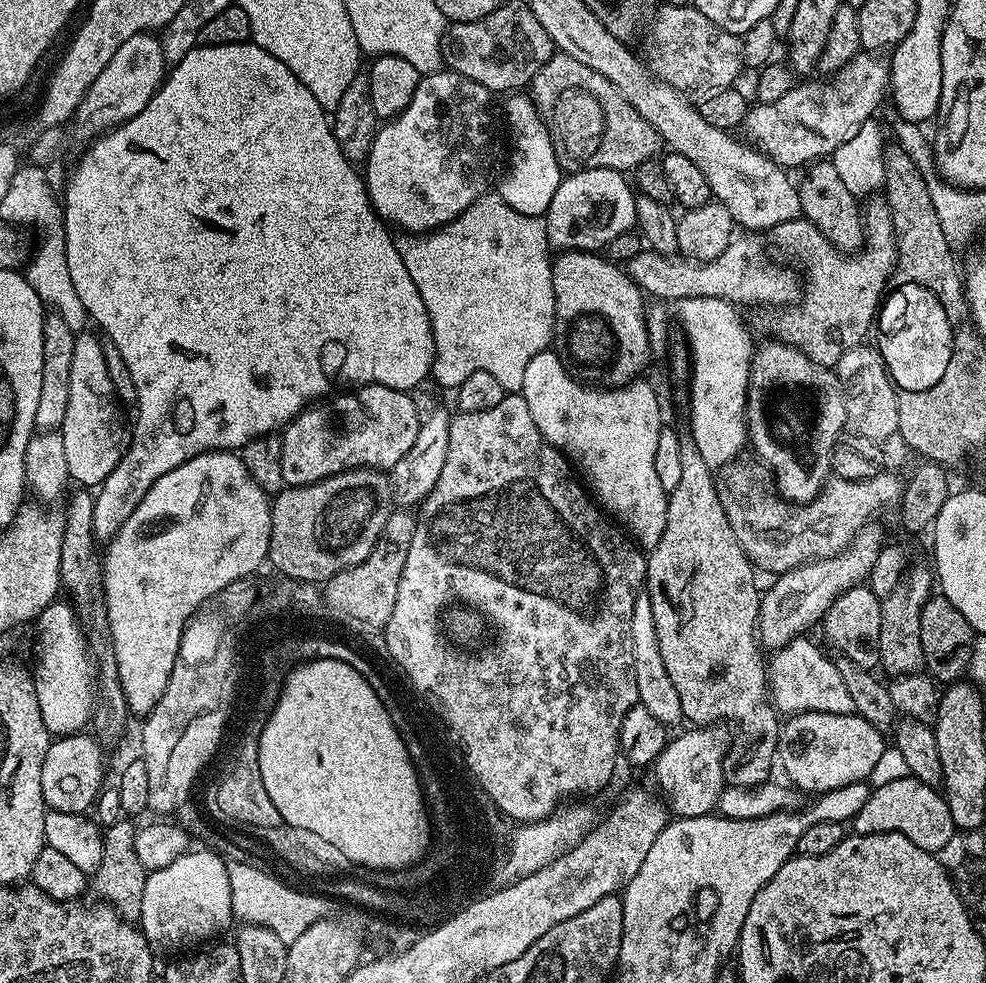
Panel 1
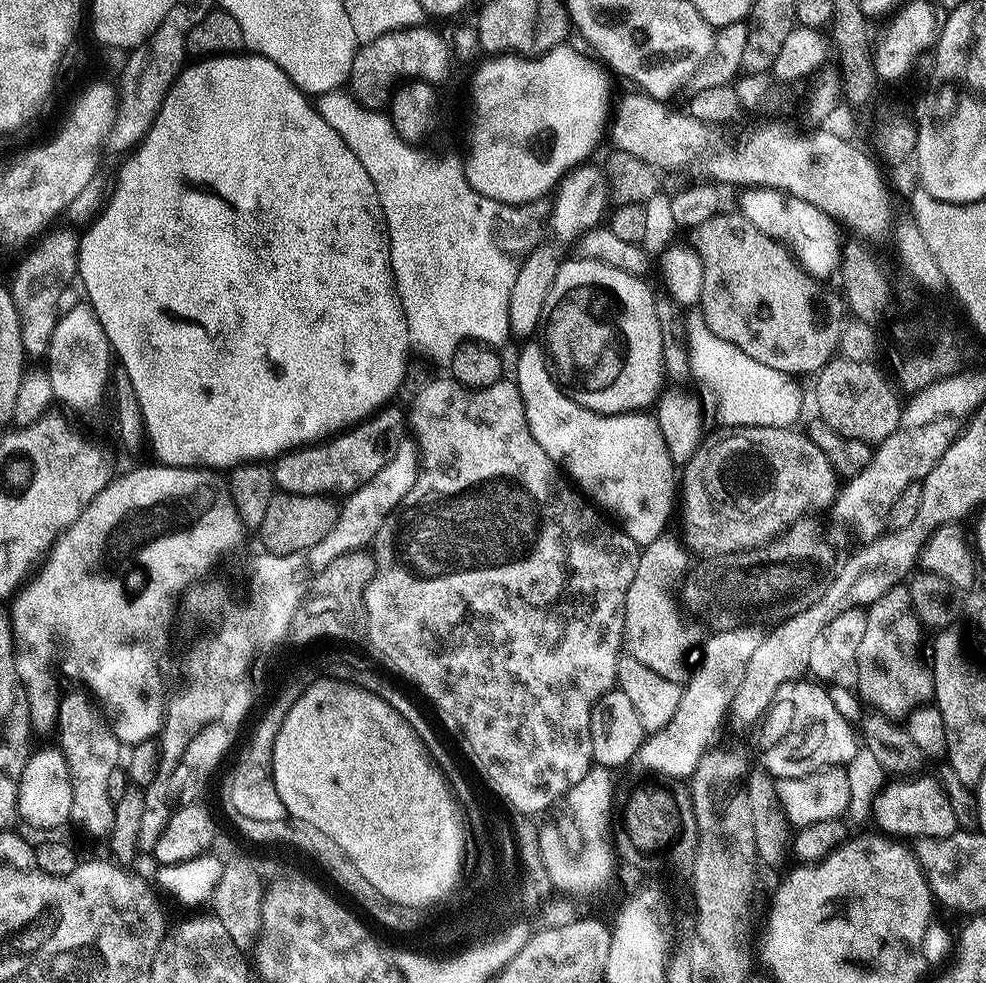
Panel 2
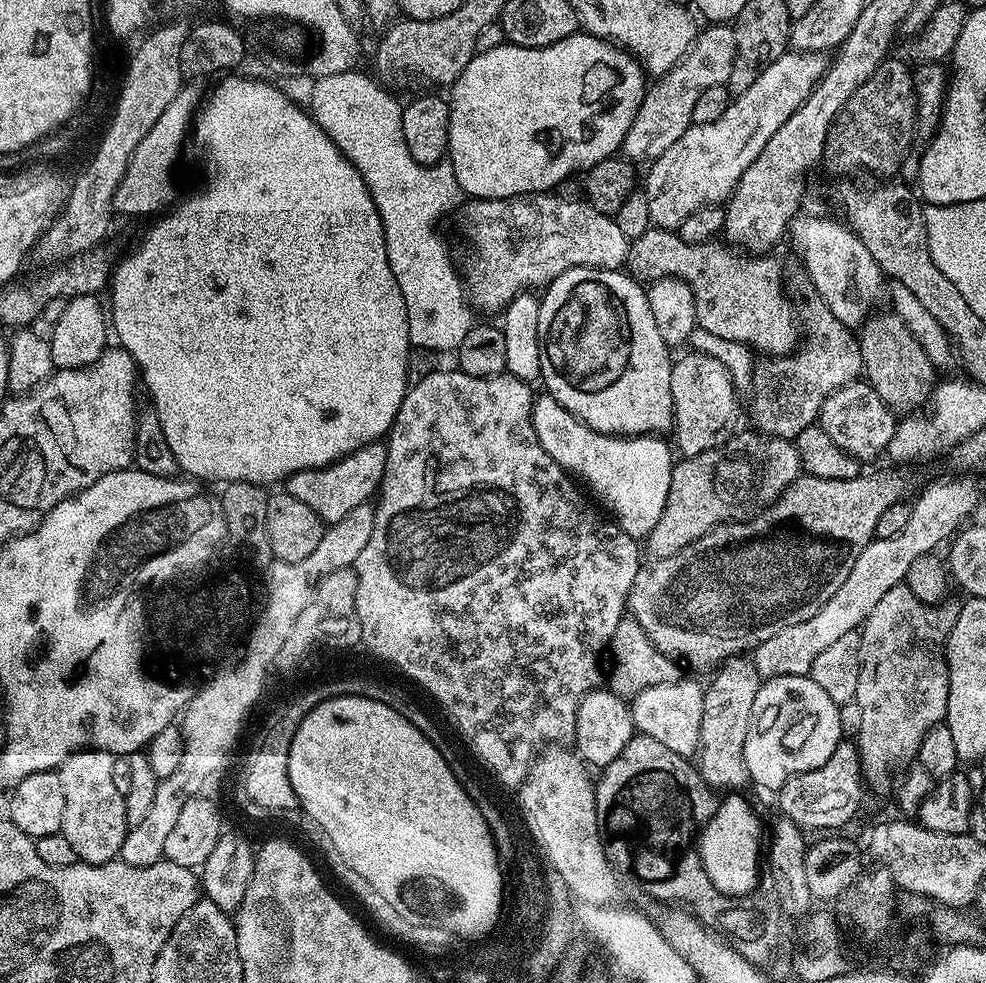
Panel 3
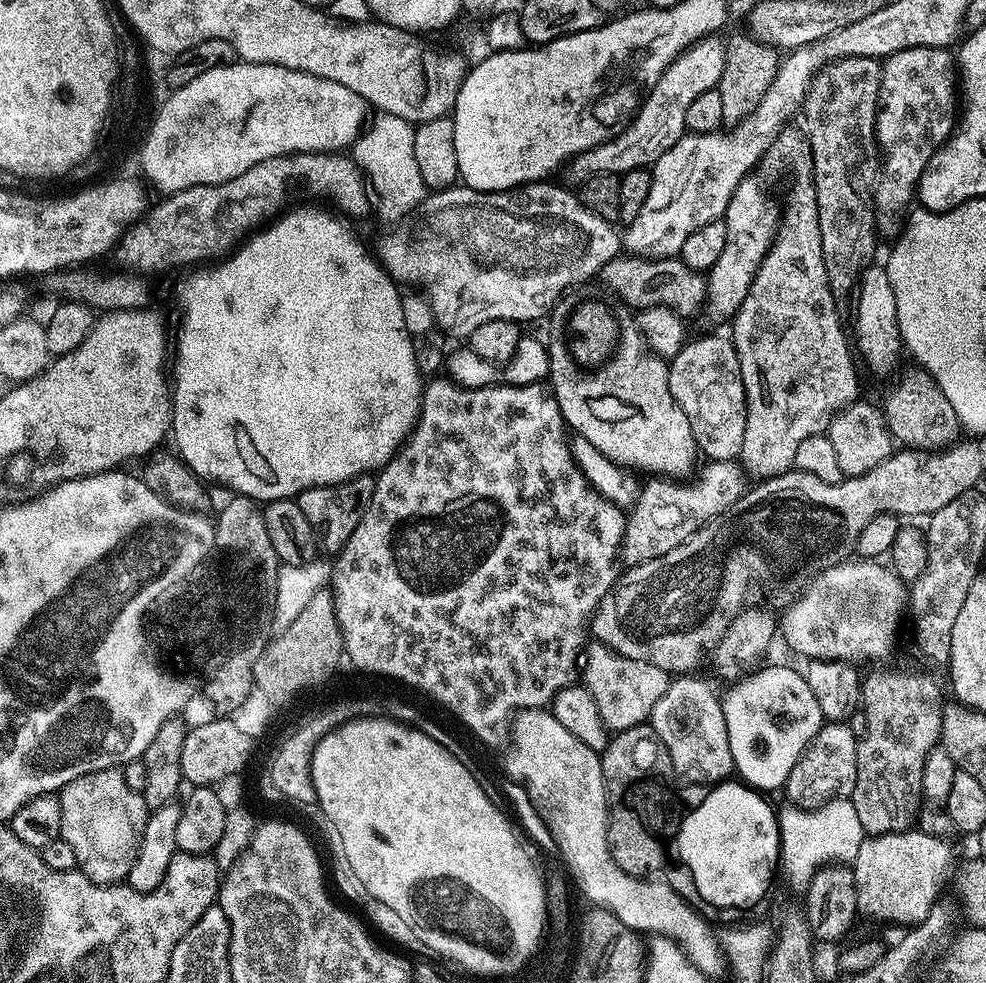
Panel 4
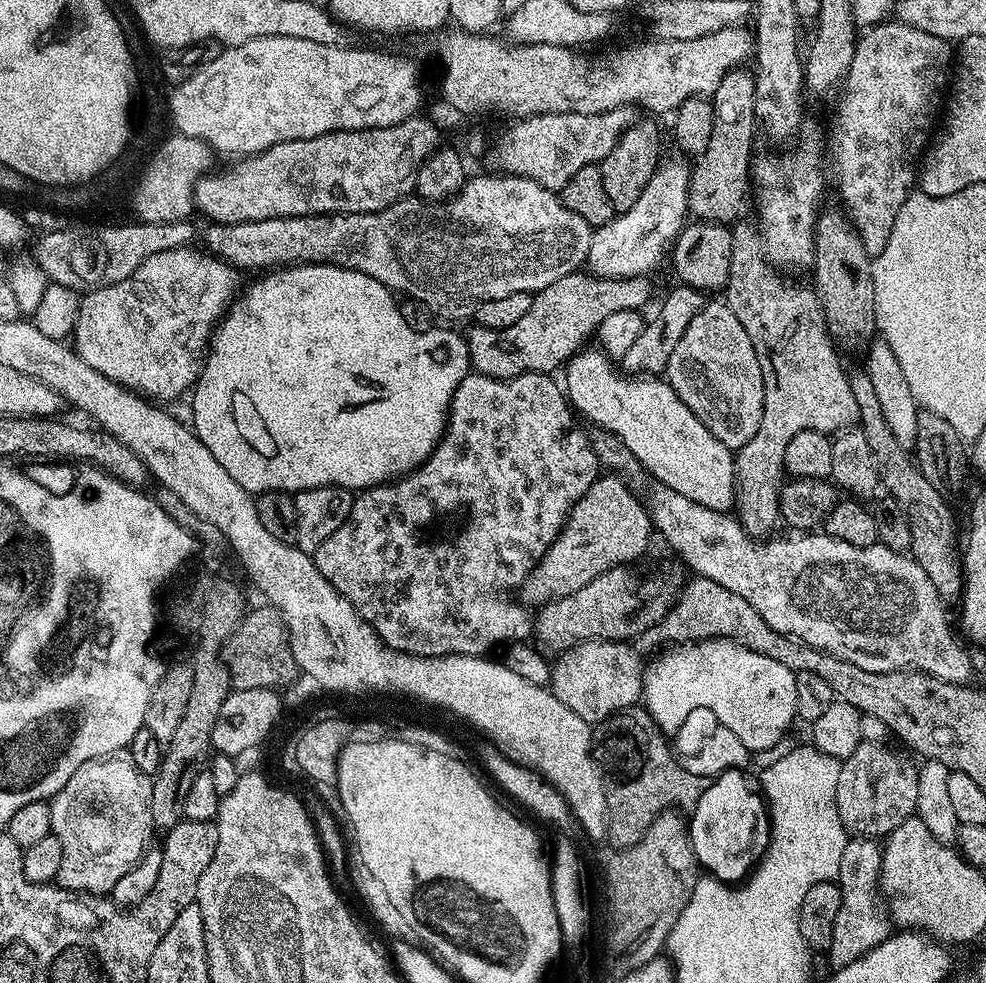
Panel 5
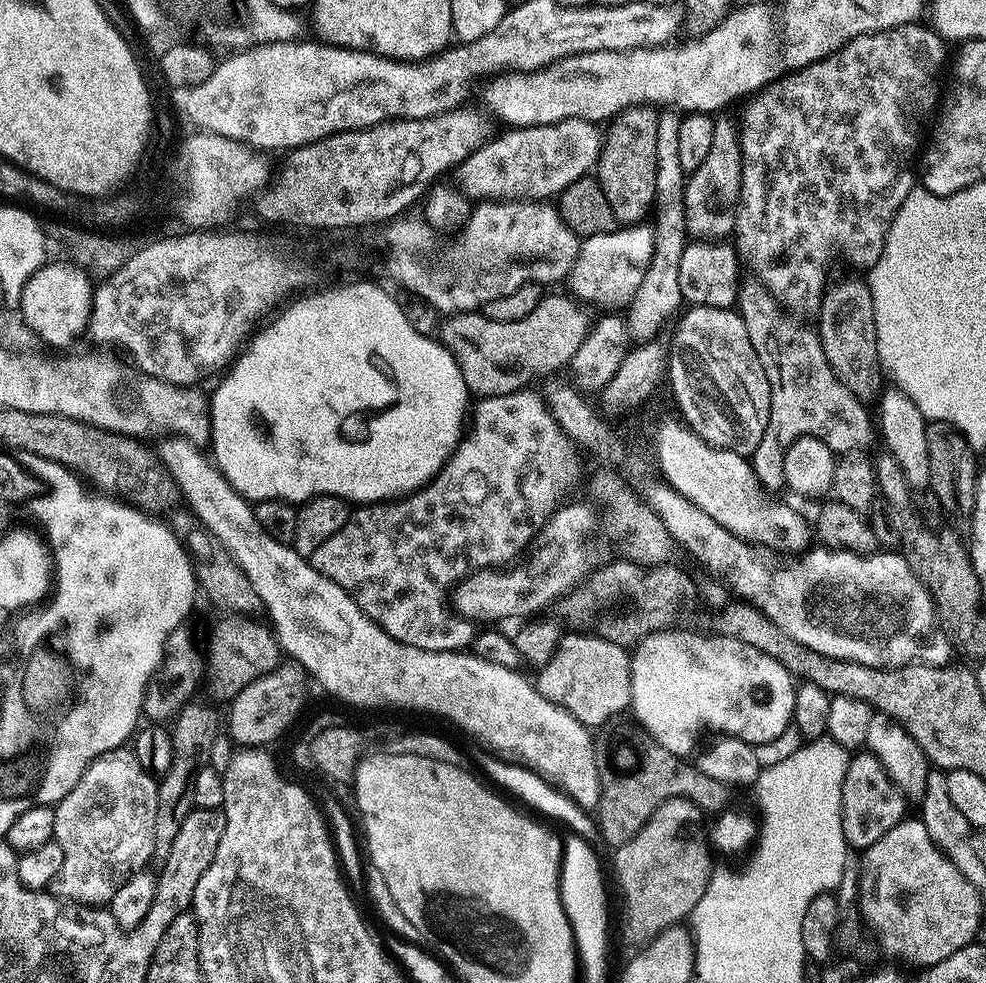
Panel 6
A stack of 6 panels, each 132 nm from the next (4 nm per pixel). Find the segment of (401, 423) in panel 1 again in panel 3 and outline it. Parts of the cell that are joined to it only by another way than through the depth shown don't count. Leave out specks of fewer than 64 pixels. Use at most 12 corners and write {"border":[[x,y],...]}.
{"border":[[387,443],[367,444],[282,488],[331,526],[369,503]]}

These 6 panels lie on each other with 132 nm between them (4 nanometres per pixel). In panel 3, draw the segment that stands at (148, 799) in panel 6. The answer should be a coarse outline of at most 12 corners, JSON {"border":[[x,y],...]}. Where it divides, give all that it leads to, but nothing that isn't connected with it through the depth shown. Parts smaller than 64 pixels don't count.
{"border":[[75,752],[58,771],[77,861],[105,864],[128,836],[117,757]]}

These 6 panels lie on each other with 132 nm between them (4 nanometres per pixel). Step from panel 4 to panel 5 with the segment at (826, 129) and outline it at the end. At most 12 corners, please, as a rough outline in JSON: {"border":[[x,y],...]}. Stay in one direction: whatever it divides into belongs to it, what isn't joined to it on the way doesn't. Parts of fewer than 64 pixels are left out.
{"border":[[867,367],[847,369],[883,491],[941,597],[962,566],[945,493],[894,438]]}

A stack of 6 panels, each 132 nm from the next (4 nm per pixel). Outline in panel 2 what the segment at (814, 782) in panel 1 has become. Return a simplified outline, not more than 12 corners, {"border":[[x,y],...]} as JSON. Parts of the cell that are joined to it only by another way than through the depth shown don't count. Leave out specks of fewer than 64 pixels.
{"border":[[825,685],[781,688],[762,767],[802,778],[847,766],[857,729]]}

